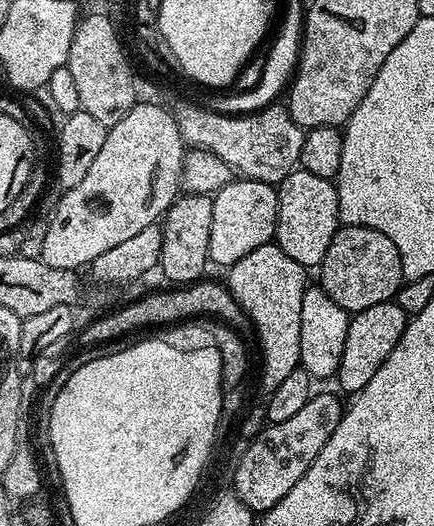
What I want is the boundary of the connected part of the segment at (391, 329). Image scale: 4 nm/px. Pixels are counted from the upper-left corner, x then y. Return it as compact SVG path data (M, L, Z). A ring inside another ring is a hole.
M393 300L379 302L375 306L367 306L367 310L352 313L347 326L347 342L343 345L343 358L339 358L339 370L335 377L335 383L342 388L342 393L361 392L363 386L375 378L379 366L387 362L387 354L395 350L406 323L405 311Z

